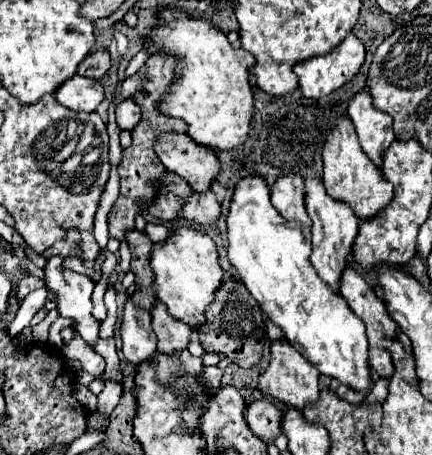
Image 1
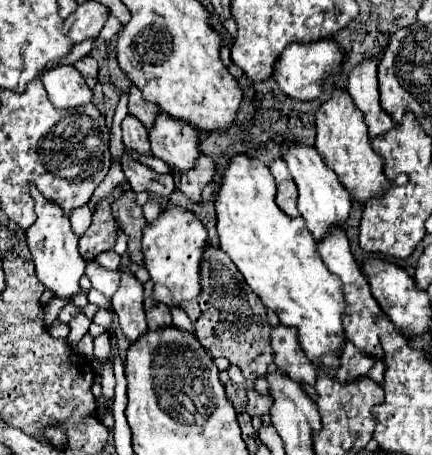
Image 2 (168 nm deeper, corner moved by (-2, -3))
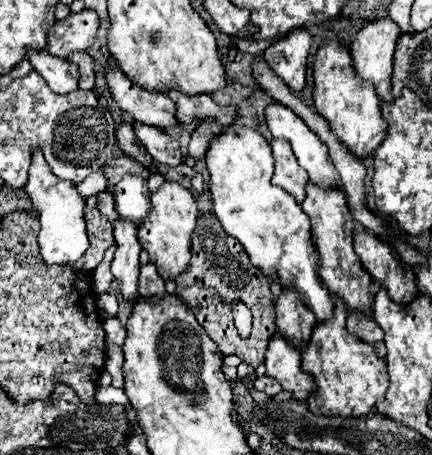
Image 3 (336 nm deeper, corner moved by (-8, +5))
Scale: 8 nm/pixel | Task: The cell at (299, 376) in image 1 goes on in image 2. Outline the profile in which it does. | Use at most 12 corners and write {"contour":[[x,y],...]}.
{"contour":[[272,328],[274,364],[298,384],[316,382],[294,328]]}

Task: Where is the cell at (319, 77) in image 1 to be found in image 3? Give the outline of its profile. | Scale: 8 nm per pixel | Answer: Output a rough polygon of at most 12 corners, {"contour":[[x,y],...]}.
{"contour":[[296,30],[264,52],[268,66],[292,88],[306,86],[312,40]]}

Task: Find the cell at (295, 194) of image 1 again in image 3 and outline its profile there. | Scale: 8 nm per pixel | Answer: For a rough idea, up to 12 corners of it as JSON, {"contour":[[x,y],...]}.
{"contour":[[272,140],[276,160],[272,184],[298,204],[306,196],[308,174],[298,166],[286,140]]}

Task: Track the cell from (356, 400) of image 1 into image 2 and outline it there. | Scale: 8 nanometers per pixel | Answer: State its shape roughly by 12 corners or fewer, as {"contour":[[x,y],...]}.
{"contour":[[348,340],[342,358],[348,358],[348,380],[366,376],[374,358]]}

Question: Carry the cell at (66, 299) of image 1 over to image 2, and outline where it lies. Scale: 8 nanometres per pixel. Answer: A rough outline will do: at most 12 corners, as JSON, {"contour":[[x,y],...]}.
{"contour":[[30,184],[26,230],[36,276],[58,298],[80,290],[86,262],[58,204]]}

